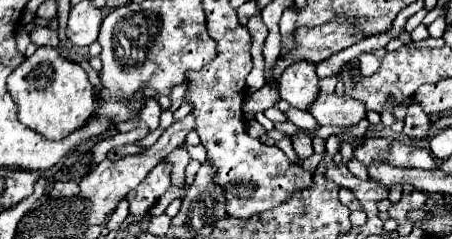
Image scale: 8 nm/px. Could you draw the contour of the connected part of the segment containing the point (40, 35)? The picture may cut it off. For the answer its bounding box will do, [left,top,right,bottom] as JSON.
[31,27,61,49]

